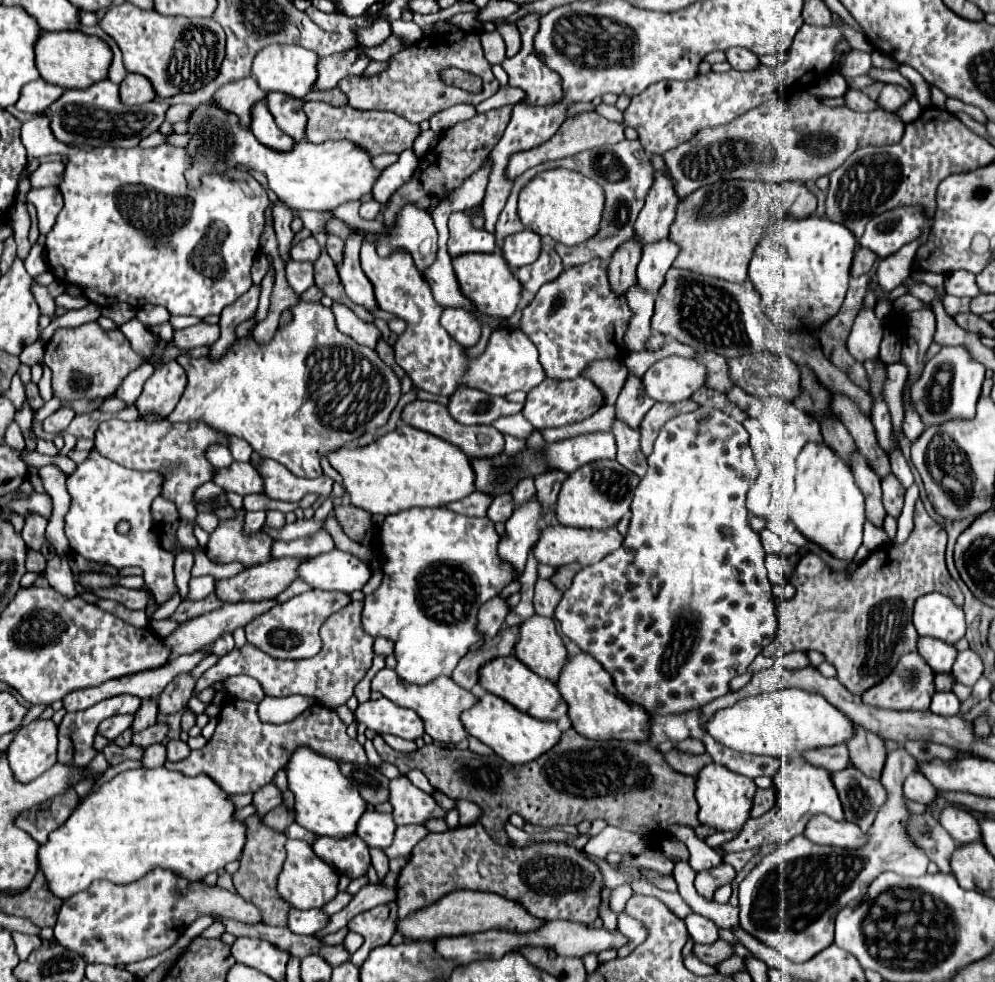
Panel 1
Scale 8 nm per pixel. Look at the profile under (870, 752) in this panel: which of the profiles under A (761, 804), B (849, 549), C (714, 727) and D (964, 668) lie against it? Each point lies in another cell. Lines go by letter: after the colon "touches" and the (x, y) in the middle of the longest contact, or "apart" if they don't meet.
A: apart
B: apart
C: touches (853, 737)
D: apart

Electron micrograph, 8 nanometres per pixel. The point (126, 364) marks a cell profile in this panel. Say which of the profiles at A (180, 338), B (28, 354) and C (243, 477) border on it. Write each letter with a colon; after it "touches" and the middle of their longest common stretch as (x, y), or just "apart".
A: apart
B: touches (44, 354)
C: apart

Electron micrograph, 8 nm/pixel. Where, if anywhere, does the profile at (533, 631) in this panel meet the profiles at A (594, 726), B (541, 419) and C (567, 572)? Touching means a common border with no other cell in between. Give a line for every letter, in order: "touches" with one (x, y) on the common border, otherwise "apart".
A: touches (561, 669)
B: apart
C: apart

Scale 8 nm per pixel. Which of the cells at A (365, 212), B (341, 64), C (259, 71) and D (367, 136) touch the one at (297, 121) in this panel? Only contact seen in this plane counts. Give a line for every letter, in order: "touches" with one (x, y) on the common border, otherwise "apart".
A: apart
B: apart
C: touches (285, 93)
D: touches (306, 119)

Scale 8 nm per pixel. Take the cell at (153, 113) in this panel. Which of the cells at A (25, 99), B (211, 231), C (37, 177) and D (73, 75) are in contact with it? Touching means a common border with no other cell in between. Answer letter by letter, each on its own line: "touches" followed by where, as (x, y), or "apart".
A: touches (54, 100)
B: touches (56, 137)
C: apart
D: touches (86, 87)

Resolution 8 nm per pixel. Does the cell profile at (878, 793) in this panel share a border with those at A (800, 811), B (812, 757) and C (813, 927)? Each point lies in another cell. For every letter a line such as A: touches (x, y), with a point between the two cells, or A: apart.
A: touches (838, 795)
B: touches (841, 769)
C: touches (880, 806)

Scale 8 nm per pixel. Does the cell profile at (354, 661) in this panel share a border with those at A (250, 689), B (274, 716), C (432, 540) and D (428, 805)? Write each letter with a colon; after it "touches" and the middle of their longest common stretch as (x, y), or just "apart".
A: touches (250, 677)
B: touches (291, 695)
C: touches (362, 624)
D: apart

